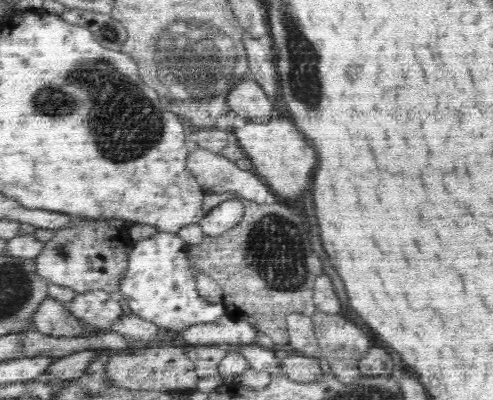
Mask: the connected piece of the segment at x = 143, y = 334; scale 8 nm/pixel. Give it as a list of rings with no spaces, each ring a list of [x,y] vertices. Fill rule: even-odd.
[[[134,313],[131,316],[123,314],[112,328],[112,332],[124,335],[138,345],[145,346],[160,341],[161,329],[158,329],[155,323],[142,319]]]

